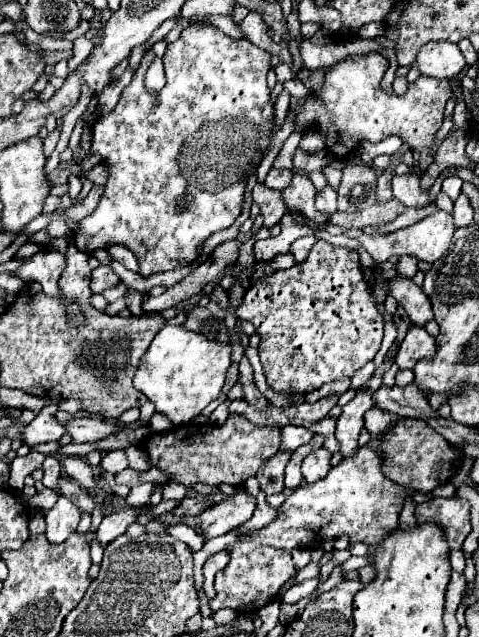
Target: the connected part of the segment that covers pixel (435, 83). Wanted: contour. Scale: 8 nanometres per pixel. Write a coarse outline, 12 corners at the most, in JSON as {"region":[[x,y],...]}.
{"region":[[371,52],[327,68],[297,106],[345,160],[399,134],[421,162],[441,128],[449,80],[420,75],[399,98]]}

